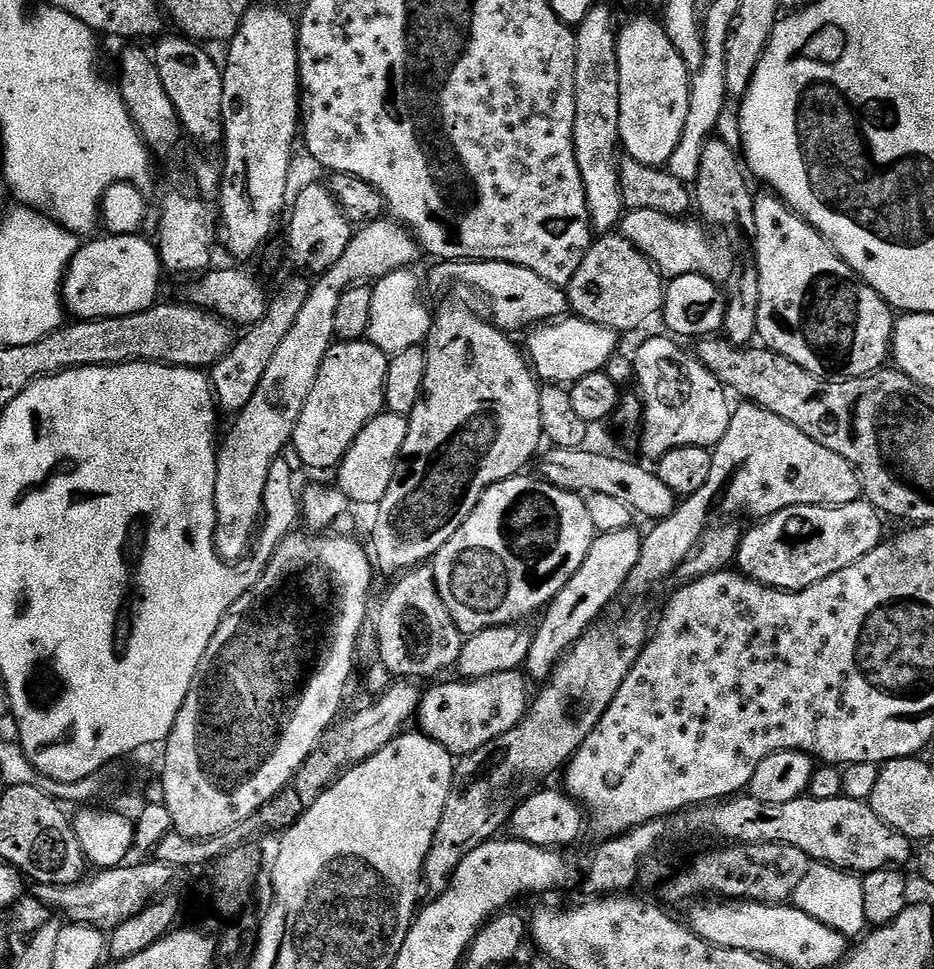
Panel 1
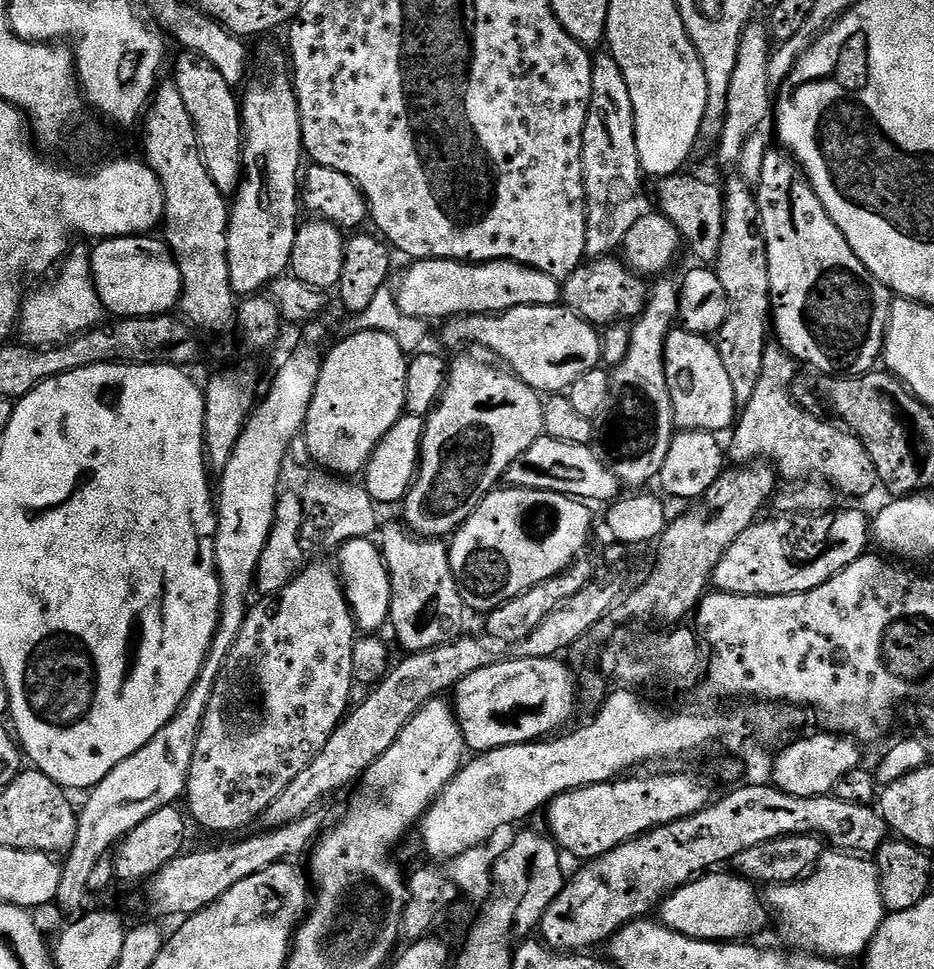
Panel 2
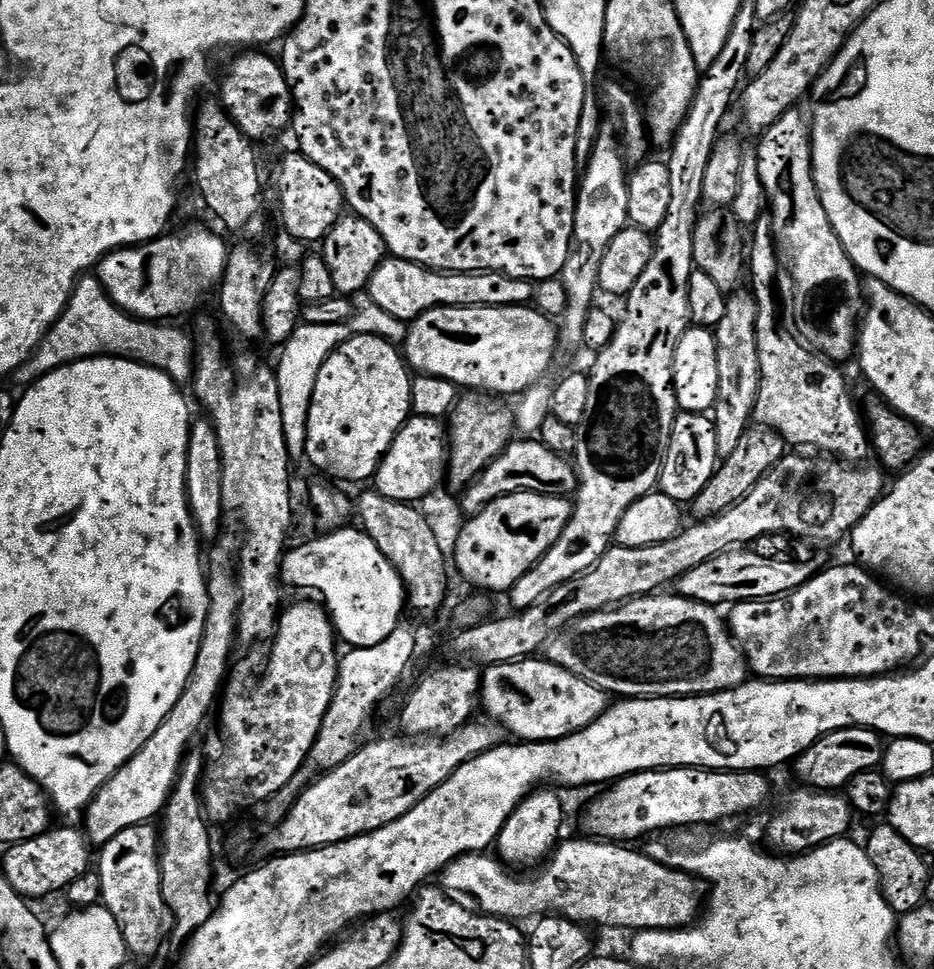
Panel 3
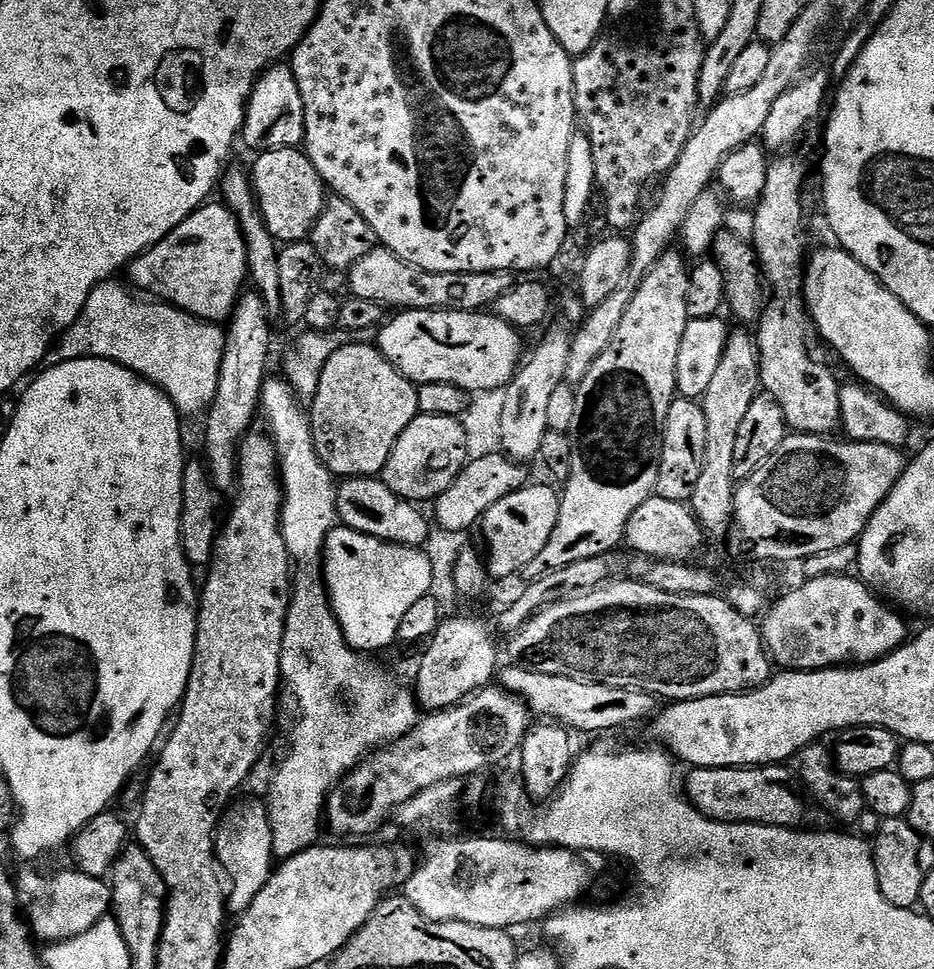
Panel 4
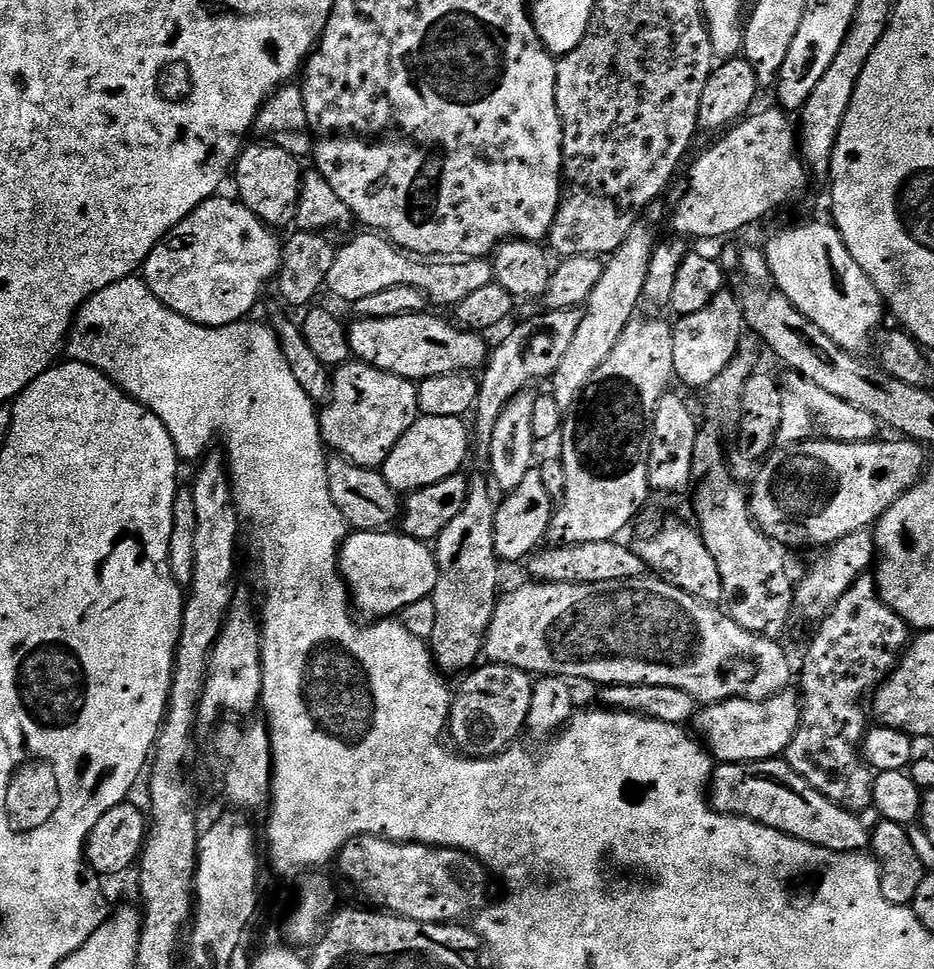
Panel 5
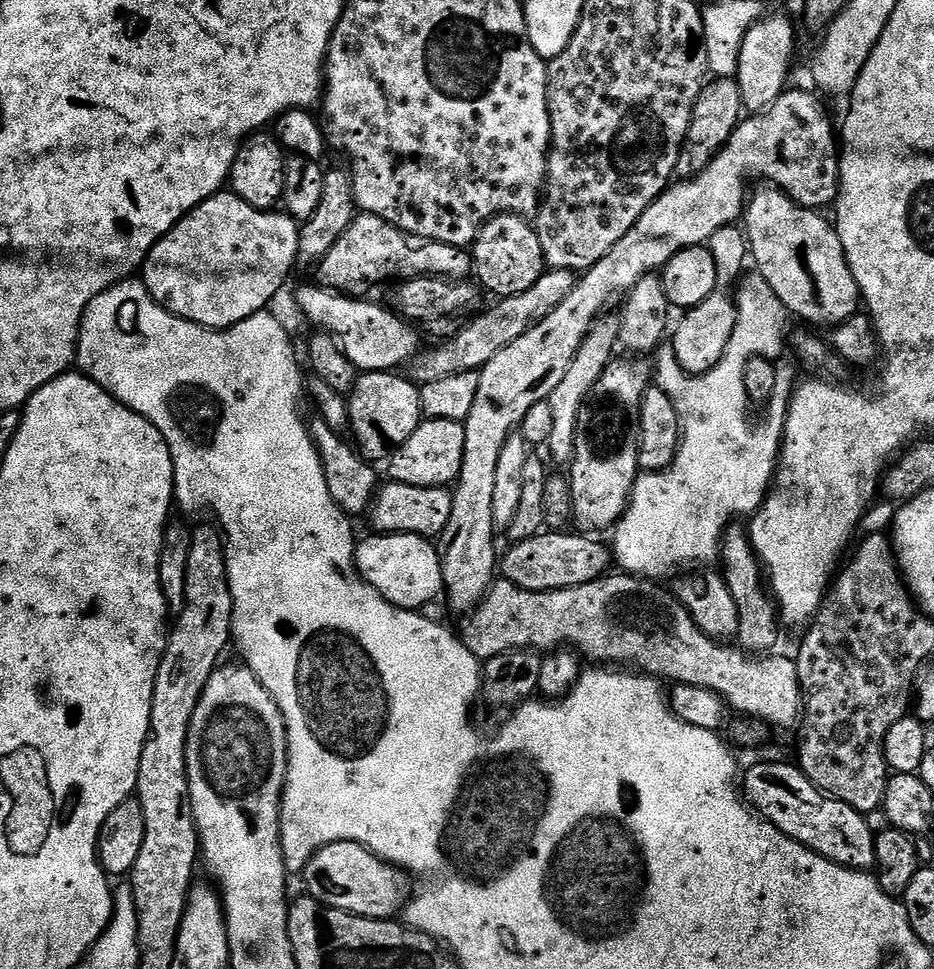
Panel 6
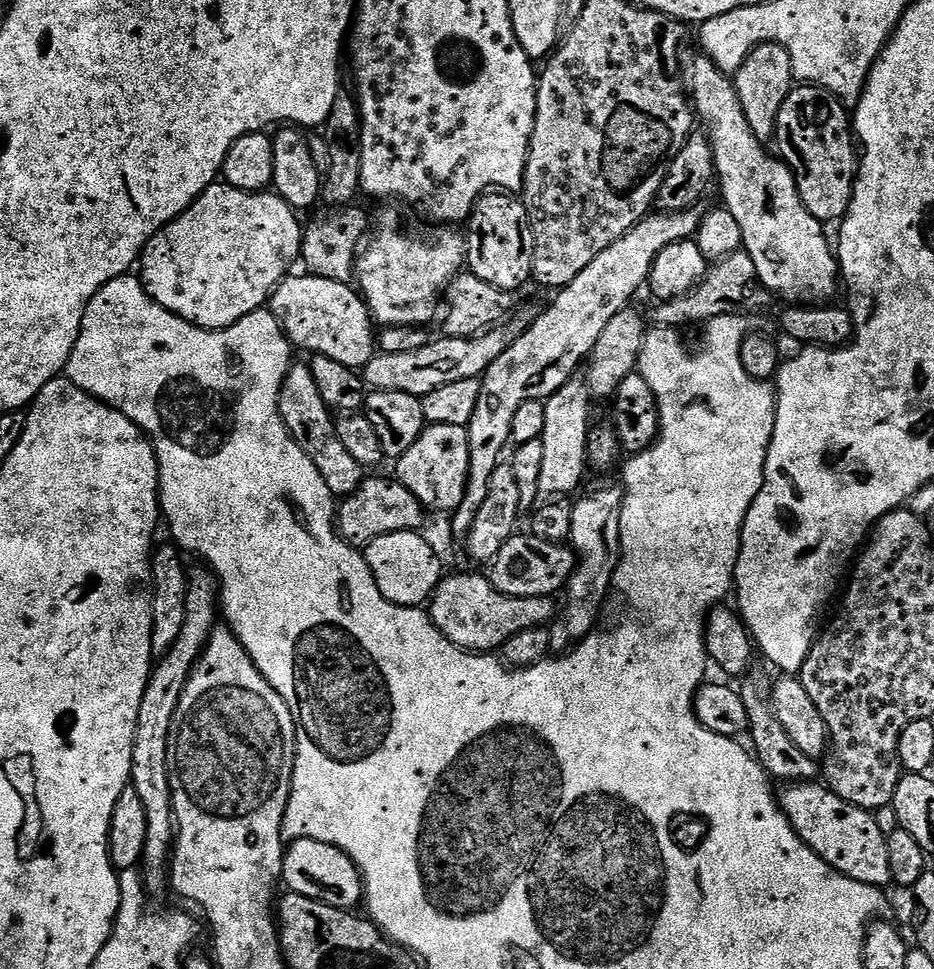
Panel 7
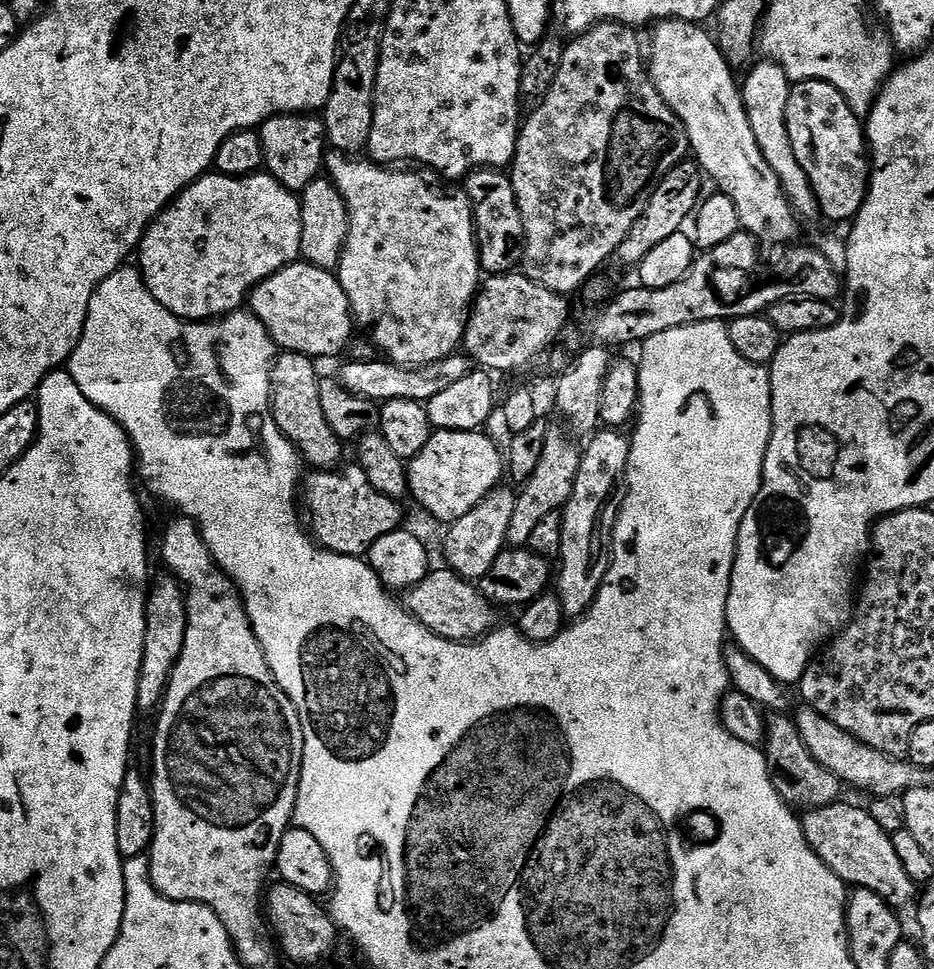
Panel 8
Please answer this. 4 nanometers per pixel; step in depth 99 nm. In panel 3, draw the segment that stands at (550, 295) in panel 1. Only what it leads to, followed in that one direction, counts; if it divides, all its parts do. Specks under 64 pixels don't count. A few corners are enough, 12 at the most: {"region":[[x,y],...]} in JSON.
{"region":[[385,258],[367,299],[405,322],[527,305],[531,280]]}

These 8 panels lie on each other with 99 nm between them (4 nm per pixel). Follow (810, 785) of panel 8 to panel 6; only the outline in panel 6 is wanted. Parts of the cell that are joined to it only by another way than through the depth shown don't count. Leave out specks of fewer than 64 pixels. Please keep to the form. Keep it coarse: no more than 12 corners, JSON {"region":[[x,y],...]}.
{"region":[[729,527],[721,541],[724,581],[737,603],[737,643],[773,653],[775,603],[749,535]]}

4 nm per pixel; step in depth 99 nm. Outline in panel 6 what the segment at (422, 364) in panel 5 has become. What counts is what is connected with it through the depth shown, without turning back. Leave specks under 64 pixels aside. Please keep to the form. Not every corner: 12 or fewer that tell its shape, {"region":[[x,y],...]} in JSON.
{"region":[[309,282],[296,304],[361,372],[421,351],[391,307]]}

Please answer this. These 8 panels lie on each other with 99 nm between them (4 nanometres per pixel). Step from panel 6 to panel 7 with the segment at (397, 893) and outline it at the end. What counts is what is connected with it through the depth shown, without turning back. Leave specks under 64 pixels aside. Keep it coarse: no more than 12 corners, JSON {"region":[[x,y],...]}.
{"region":[[327,840],[287,845],[288,892],[355,909],[365,899],[355,861]]}

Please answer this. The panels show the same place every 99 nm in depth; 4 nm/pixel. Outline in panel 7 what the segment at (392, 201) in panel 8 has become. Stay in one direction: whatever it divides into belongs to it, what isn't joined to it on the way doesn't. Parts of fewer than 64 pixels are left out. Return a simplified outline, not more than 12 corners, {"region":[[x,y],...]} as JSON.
{"region":[[380,216],[355,279],[380,326],[428,326],[466,264],[452,226]]}

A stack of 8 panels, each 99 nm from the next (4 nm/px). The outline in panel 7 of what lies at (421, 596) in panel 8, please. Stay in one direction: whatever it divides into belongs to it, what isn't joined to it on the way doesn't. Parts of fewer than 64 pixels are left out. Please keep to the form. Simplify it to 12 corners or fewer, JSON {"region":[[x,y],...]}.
{"region":[[445,575],[430,615],[454,646],[503,649],[551,625],[551,596],[507,596],[487,575]]}

